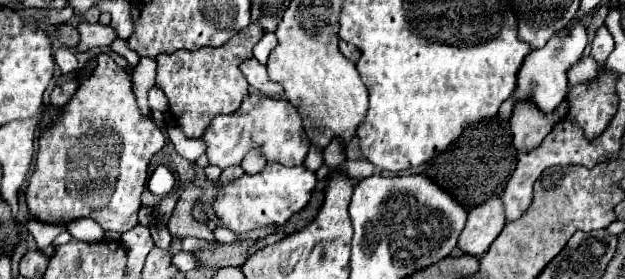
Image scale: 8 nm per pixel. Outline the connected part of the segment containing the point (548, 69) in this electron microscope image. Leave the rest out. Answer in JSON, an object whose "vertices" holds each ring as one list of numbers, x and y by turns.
{"vertices":[[582,22,572,24,570,28,562,28,554,32,554,36,548,40,548,44,540,50,532,50,520,72,518,72,518,84,514,98,516,100,530,100,542,108,542,112,552,112,564,98,566,98,566,86,568,86,568,70,572,64,576,64,588,44,588,32]]}

